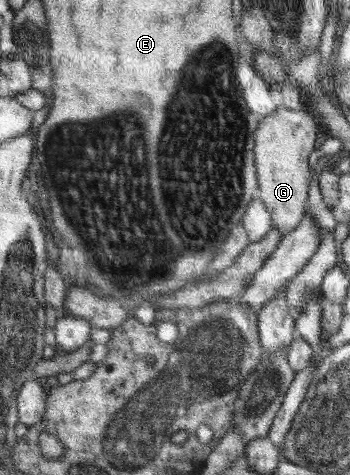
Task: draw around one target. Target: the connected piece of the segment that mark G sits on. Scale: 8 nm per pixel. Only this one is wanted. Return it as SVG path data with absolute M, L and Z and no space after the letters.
M277 103L274 115L264 117L255 133L255 163L258 165L260 195L272 219L272 227L288 235L306 214L309 187L309 155L315 151L317 123L304 110L293 111Z

